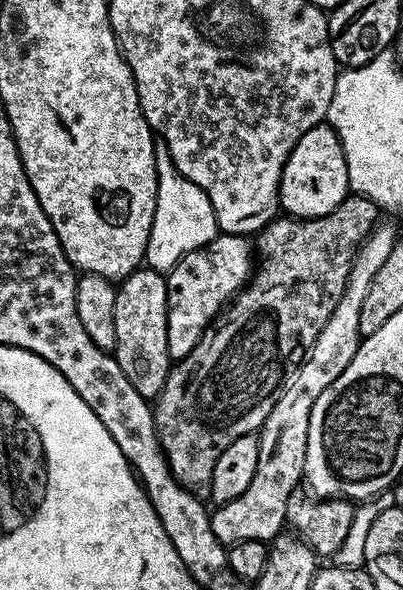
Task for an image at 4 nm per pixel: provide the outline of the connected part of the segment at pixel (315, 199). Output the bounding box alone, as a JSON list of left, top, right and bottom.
[277,124,350,218]

